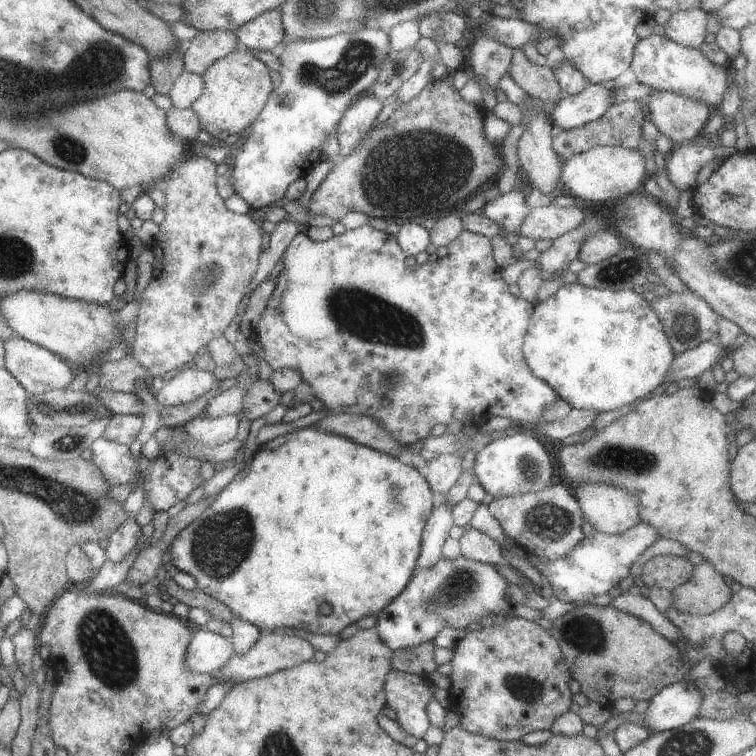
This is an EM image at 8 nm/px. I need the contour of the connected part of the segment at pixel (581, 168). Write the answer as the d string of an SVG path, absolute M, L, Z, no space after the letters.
M613 146L594 147L590 150L565 158L561 162L557 184L563 186L563 195L579 200L608 204L625 194L637 191L643 186L645 160L635 150Z

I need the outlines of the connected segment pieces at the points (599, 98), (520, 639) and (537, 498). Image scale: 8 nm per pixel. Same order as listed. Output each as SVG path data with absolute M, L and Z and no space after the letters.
M612 82L595 83L577 94L563 96L549 110L552 128L569 130L597 120L613 106L609 98L615 88Z
M511 617L507 620L503 620L501 624L491 624L491 626L481 627L479 629L468 629L465 636L459 639L452 648L452 656L448 661L451 665L451 672L449 672L450 685L447 688L447 698L449 698L448 710L459 716L457 728L469 732L469 734L475 734L477 736L483 736L483 738L489 738L499 741L519 741L519 738L538 730L547 730L551 727L551 724L555 721L555 718L559 717L559 714L563 714L565 710L569 710L571 706L571 692L567 687L569 680L571 680L571 674L565 666L565 662L561 660L561 650L557 646L557 642L547 634L547 630L543 630L537 624L528 622L527 620Z
M549 484L537 492L517 492L495 496L486 506L487 512L497 520L501 530L509 538L517 540L521 548L543 560L555 560L567 554L581 538L583 518L577 500L563 484Z

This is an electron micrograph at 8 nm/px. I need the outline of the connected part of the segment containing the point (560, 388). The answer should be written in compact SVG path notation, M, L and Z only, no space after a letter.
M563 284L554 294L551 294L547 299L539 301L535 304L532 314L529 318L529 323L526 329L526 334L522 339L522 354L525 364L529 366L529 370L533 372L535 378L543 380L556 394L559 399L562 399L572 409L591 410L597 414L617 410L625 404L635 402L637 398L641 398L647 392L653 392L657 388L657 384L661 384L665 380L667 370L671 368L675 356L671 351L669 340L663 333L661 322L653 310L649 308L649 302L642 298L639 290L608 290L599 289L594 285L582 286L582 284Z

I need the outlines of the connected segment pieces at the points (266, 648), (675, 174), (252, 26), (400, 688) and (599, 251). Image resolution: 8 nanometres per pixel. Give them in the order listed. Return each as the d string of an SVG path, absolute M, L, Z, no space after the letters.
M263 632L260 638L243 654L233 654L221 668L210 676L212 685L219 682L247 681L253 678L263 677L273 672L293 668L297 664L312 660L314 650L312 644L297 638L279 633Z
M692 139L675 144L666 160L667 180L678 191L692 187L702 166L721 153L718 146L709 148L699 143L699 140Z
M277 9L263 12L239 26L234 34L240 49L271 51L283 40L281 16Z
M390 670L384 684L384 703L394 711L394 721L415 739L421 739L429 728L425 708L434 694L423 676Z
M599 230L593 236L587 236L579 246L576 259L584 265L593 265L605 258L610 258L625 247L614 231Z

